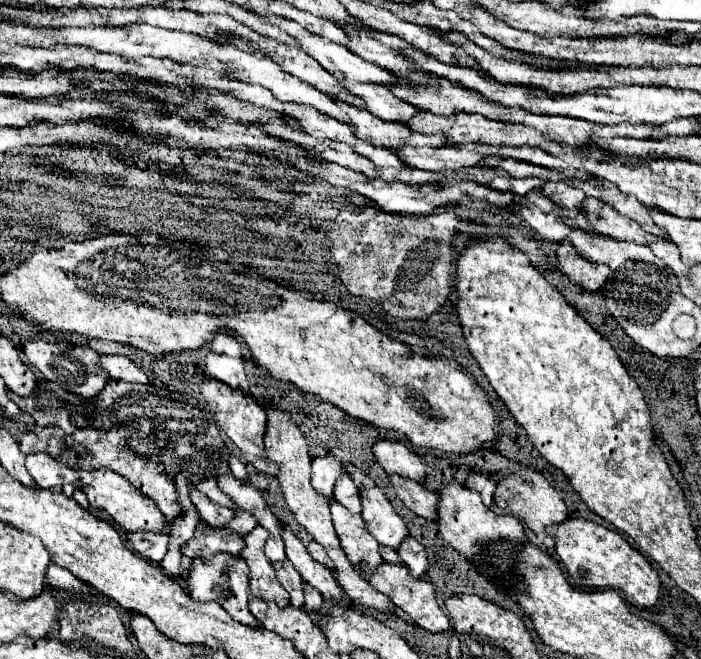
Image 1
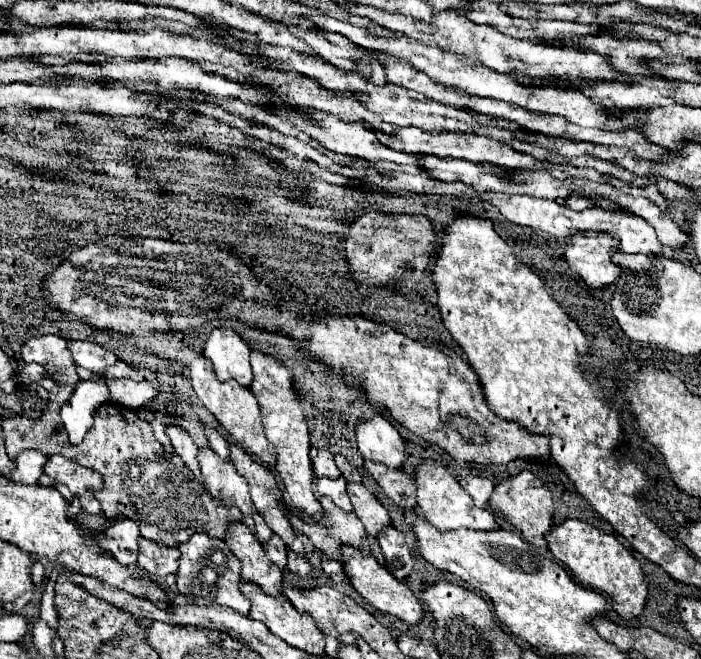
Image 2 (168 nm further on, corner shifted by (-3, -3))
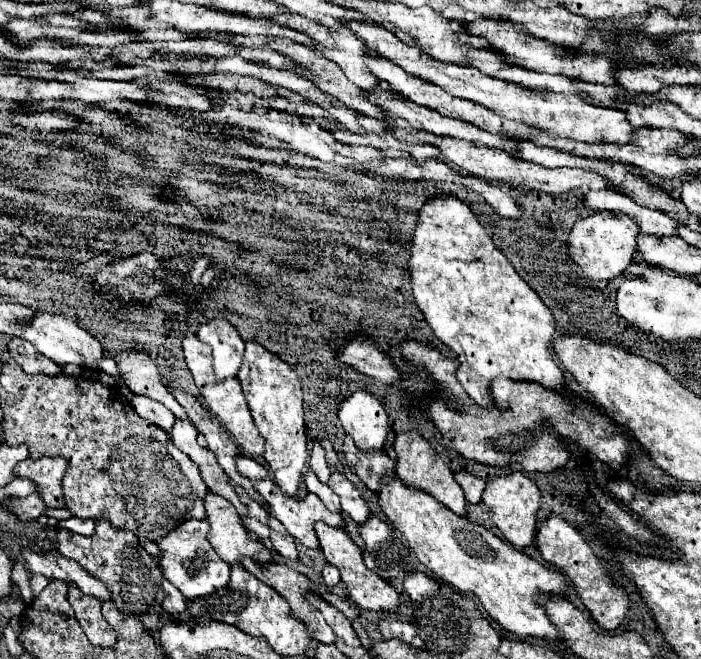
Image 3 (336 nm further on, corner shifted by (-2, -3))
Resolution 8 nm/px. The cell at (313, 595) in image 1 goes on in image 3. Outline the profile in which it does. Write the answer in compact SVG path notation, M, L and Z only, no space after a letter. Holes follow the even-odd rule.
M269 516L267 524L269 524L269 530L271 530L269 538L271 538L271 542L273 542L273 550L277 550L277 552L279 552L283 558L287 558L287 560L297 560L295 540L293 540L293 536L289 536L289 534L285 532L285 526L283 526L277 518L273 518L273 516Z

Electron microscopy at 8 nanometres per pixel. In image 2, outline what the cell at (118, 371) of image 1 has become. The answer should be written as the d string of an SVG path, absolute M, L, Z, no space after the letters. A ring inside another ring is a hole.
M74 340L70 342L70 350L72 350L72 358L78 366L102 374L106 370L106 350L90 340Z

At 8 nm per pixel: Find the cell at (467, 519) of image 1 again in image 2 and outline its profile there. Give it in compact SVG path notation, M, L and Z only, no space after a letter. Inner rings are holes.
M426 460L424 464L420 464L416 472L416 486L418 486L420 512L436 530L450 532L456 528L472 528L472 530L498 530L500 528L496 518L488 510L474 506L472 498L462 490L456 478L440 464L432 460Z

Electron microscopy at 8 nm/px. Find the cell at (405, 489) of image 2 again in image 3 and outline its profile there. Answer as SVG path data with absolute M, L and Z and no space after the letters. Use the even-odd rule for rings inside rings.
M347 434L343 438L343 456L351 472L357 474L365 482L365 486L373 492L377 492L379 488L381 474L395 470L395 460L391 460L385 450L361 452L361 448L357 448Z

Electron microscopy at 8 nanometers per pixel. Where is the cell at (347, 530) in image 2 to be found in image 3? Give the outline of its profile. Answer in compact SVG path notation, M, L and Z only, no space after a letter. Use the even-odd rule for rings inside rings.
M239 454L239 456L237 456L237 470L239 470L241 476L245 476L245 478L251 480L253 488L259 492L259 496L261 496L263 502L267 504L269 514L275 516L275 518L287 528L287 532L289 532L293 538L297 538L303 546L317 550L317 536L315 536L315 532L313 532L313 524L319 522L319 520L325 522L325 524L329 524L329 526L339 526L339 528L345 530L345 522L343 522L341 514L329 512L329 510L325 508L325 504L321 504L321 500L319 500L317 496L305 494L305 496L299 498L299 500L297 500L297 496L285 496L285 494L281 492L281 488L277 488L275 480L273 480L273 474L271 474L267 468L263 468L257 460Z

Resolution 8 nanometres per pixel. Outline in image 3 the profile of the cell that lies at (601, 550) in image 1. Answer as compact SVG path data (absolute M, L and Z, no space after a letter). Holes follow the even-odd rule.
M551 516L545 522L537 524L537 548L543 556L545 562L549 562L551 566L555 566L563 576L567 576L571 580L571 586L575 588L577 596L583 600L585 608L591 612L591 618L603 628L603 630L615 630L627 610L629 610L629 600L627 594L611 582L611 578L607 576L607 572L603 570L603 562L593 554L591 544L585 542L585 538L579 534L579 530L575 530L569 522L561 520L559 516Z

